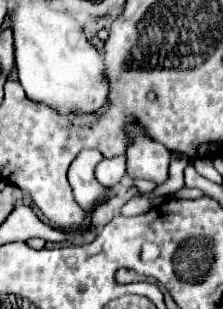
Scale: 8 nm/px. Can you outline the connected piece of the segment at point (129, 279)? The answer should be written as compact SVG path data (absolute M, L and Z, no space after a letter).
M120 268L115 275L115 279L117 283L120 284L143 282L143 281L154 284L156 283L156 280L154 280L153 278L145 277L126 268Z

